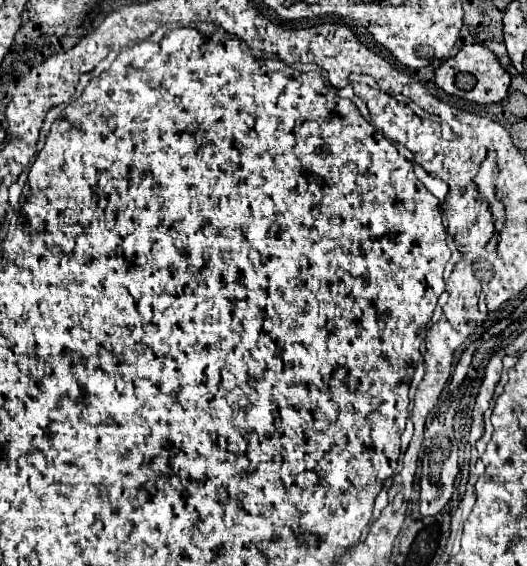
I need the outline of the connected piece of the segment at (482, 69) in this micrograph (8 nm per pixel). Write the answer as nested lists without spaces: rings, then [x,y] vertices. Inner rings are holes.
[[[464,45],[456,57],[450,57],[446,59],[440,69],[436,71],[436,85],[442,87],[446,93],[450,95],[456,95],[456,97],[462,97],[462,99],[468,99],[468,101],[474,101],[474,103],[482,103],[482,105],[490,105],[490,103],[498,103],[502,101],[506,95],[508,95],[508,87],[510,87],[510,75],[508,71],[500,65],[498,57],[484,45]],[[456,73],[472,73],[478,83],[472,91],[460,91],[456,85],[454,85],[454,77]]]

